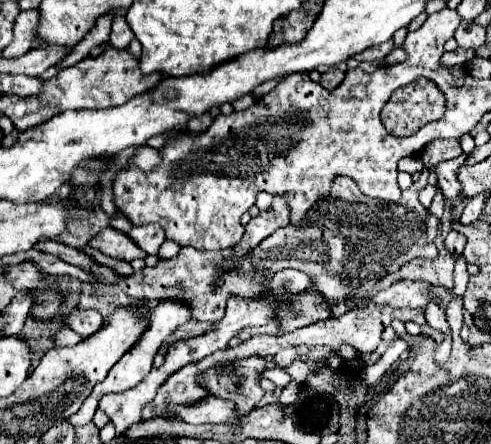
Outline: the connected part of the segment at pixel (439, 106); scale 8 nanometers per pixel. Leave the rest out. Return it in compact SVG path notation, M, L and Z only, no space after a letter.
M424 78L392 94L382 110L382 122L391 134L407 137L440 114L444 114L444 94Z

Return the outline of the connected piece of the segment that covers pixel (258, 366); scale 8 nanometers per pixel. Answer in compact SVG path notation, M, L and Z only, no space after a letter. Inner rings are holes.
M252 356L208 368L196 378L196 382L202 384L210 394L236 402L236 406L240 406L240 414L250 414L250 410L254 410L264 396L260 386L264 370L264 358Z

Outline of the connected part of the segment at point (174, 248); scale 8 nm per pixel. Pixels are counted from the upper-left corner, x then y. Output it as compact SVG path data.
M166 240L160 247L158 252L159 259L170 259L176 256L180 250L180 246L171 240Z

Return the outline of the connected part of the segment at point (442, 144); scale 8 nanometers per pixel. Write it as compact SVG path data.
M436 140L436 142L430 142L424 148L424 152L420 154L420 160L426 166L436 166L436 164L452 160L452 158L456 158L460 154L462 154L460 140Z

